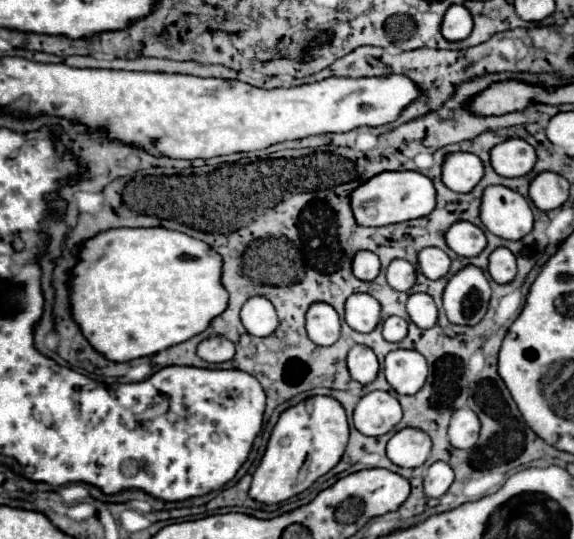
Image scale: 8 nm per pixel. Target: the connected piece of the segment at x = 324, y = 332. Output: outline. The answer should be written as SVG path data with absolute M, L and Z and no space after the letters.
M315 302L309 306L305 318L307 334L317 346L331 346L341 336L341 320L333 306L325 302Z

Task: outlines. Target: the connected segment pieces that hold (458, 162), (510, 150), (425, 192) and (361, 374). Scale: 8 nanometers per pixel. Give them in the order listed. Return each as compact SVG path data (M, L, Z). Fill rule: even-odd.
M453 152L443 160L441 182L453 192L469 192L483 178L483 164L475 154Z
M507 138L491 148L491 166L499 176L517 178L531 172L535 150L521 138Z
M381 172L369 178L365 184L357 186L351 196L351 210L361 226L387 226L397 222L407 222L413 218L423 218L435 206L433 182L419 172Z
M355 344L347 354L347 368L353 380L357 380L359 384L369 384L379 372L379 362L369 346Z

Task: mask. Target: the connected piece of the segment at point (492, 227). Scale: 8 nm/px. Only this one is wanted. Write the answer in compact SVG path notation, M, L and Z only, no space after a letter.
M507 186L483 190L479 218L489 232L505 240L521 240L533 228L533 212L527 200Z

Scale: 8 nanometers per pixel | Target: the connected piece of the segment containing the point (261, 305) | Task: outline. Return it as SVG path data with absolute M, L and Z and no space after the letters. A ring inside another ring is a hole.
M253 296L243 304L241 322L253 336L269 336L279 324L273 304L263 296Z

